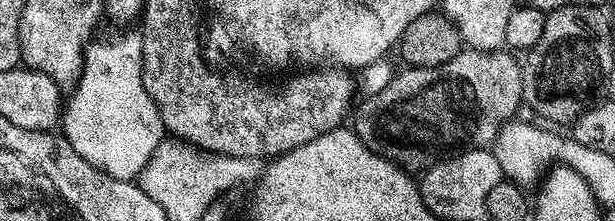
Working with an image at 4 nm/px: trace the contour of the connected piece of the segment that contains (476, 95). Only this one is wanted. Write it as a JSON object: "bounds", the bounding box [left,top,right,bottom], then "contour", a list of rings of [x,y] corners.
{"bounds":[354,49,522,173],"contour":[[[461,49],[454,58],[446,61],[446,65],[438,65],[437,67],[408,67],[404,72],[393,74],[392,79],[385,88],[376,94],[369,94],[364,104],[357,106],[354,111],[354,119],[356,115],[356,124],[354,130],[356,136],[366,144],[374,153],[378,153],[382,157],[389,159],[391,163],[397,163],[401,171],[409,173],[423,173],[429,167],[433,167],[435,163],[439,163],[442,159],[453,159],[455,155],[461,155],[467,151],[475,151],[477,149],[487,148],[489,145],[495,144],[496,136],[499,135],[501,127],[505,123],[517,118],[516,110],[522,107],[522,79],[521,60],[517,58],[511,50],[501,49],[499,51],[473,51],[471,49]]]}

